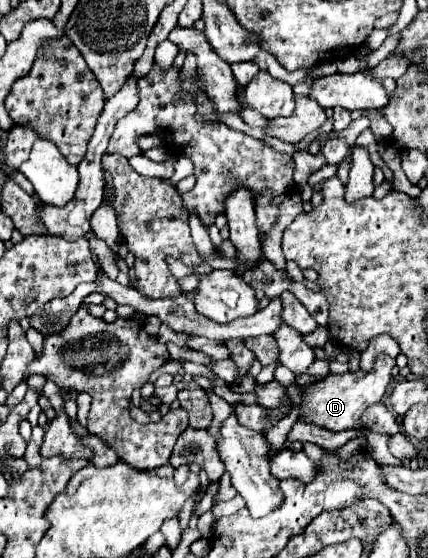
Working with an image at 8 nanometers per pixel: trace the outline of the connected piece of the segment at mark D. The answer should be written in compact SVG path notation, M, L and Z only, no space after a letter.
M379 355L375 359L375 365L369 371L357 369L357 371L345 371L341 375L329 375L327 379L323 379L321 383L313 383L311 387L307 387L307 391L303 391L303 399L301 399L301 417L305 417L307 423L315 423L319 427L331 429L331 431L345 431L345 429L355 429L359 433L363 433L363 437L367 439L367 447L369 447L369 455L377 461L377 463L393 463L393 465L401 465L401 461L397 457L393 457L387 449L387 435L371 435L367 431L367 427L361 423L361 415L367 407L375 405L377 401L381 401L383 393L387 391L387 385L391 383L393 371L395 367L395 359L391 359L389 355Z

